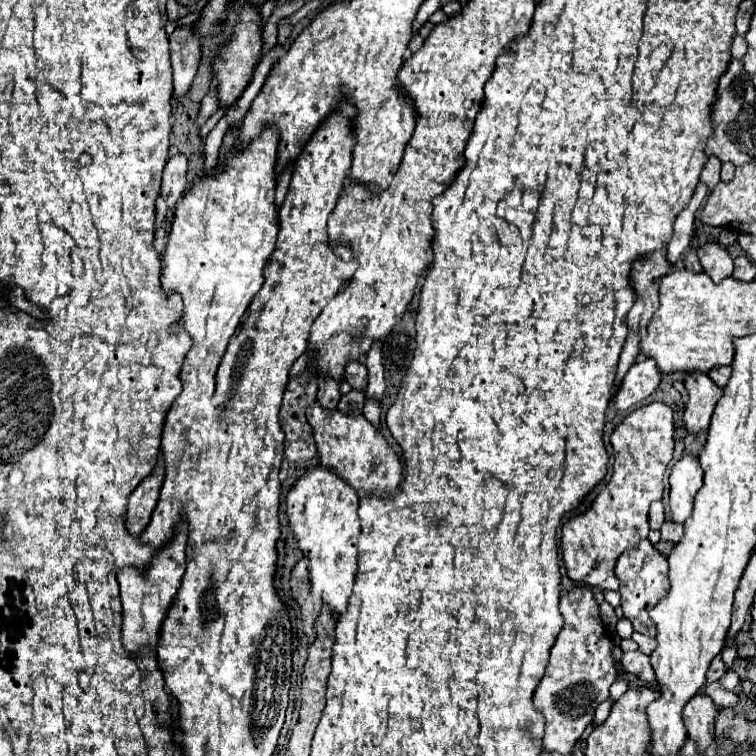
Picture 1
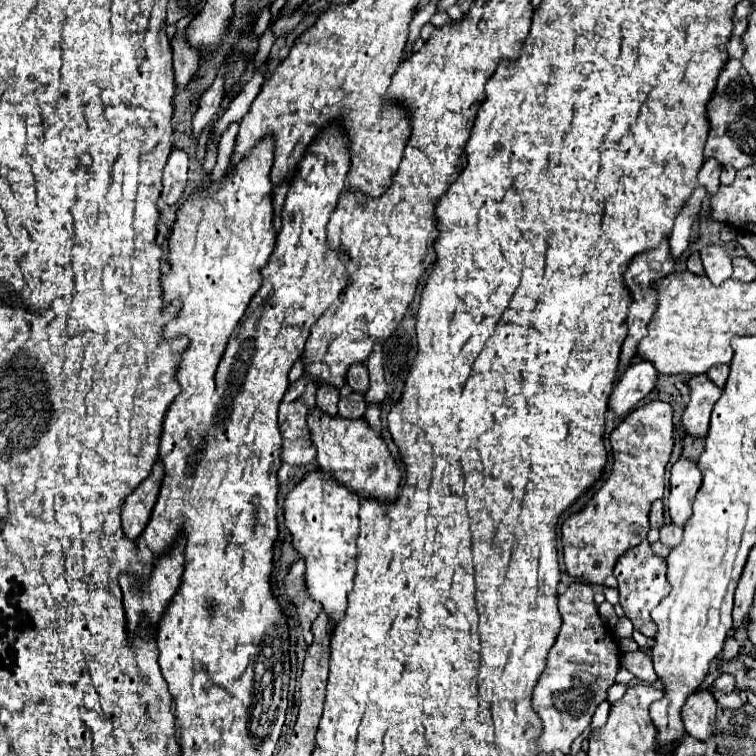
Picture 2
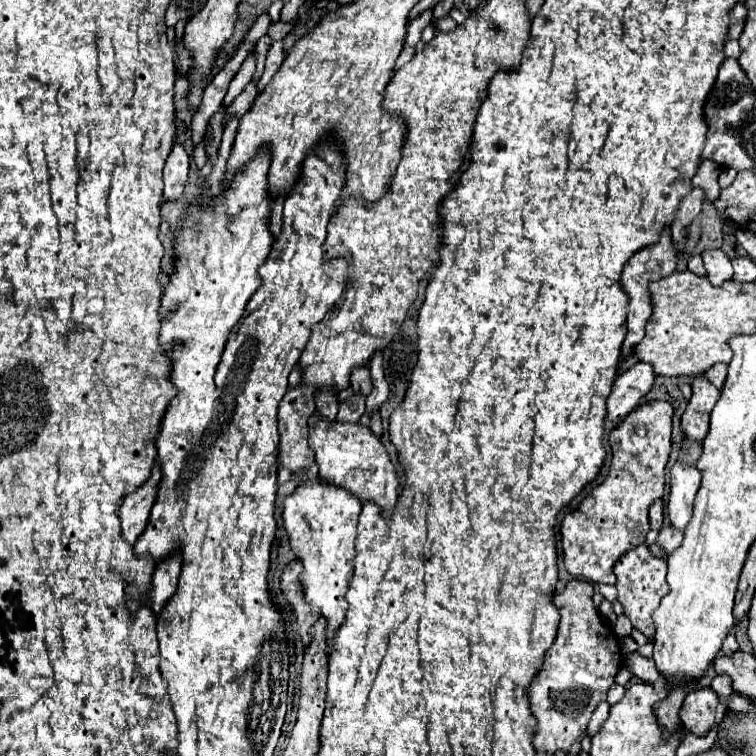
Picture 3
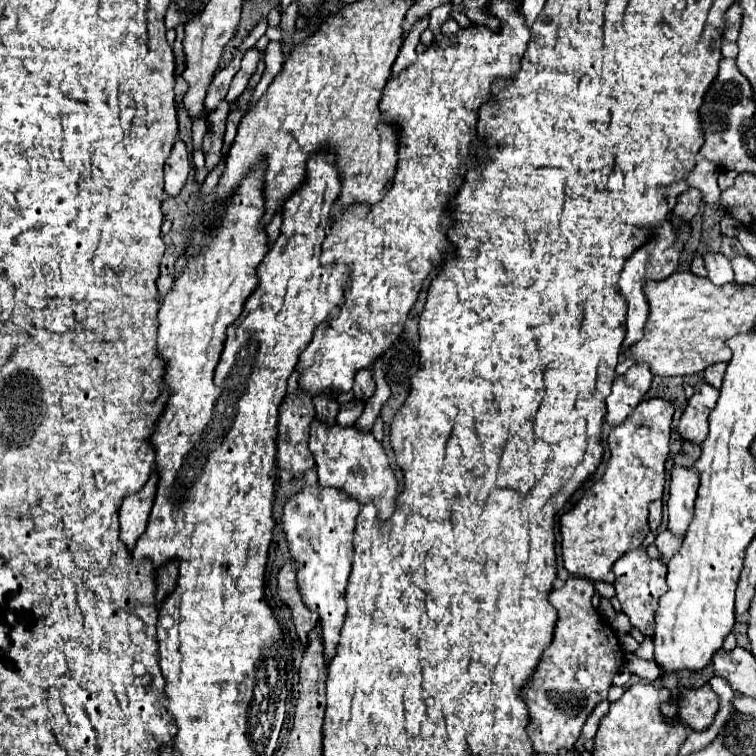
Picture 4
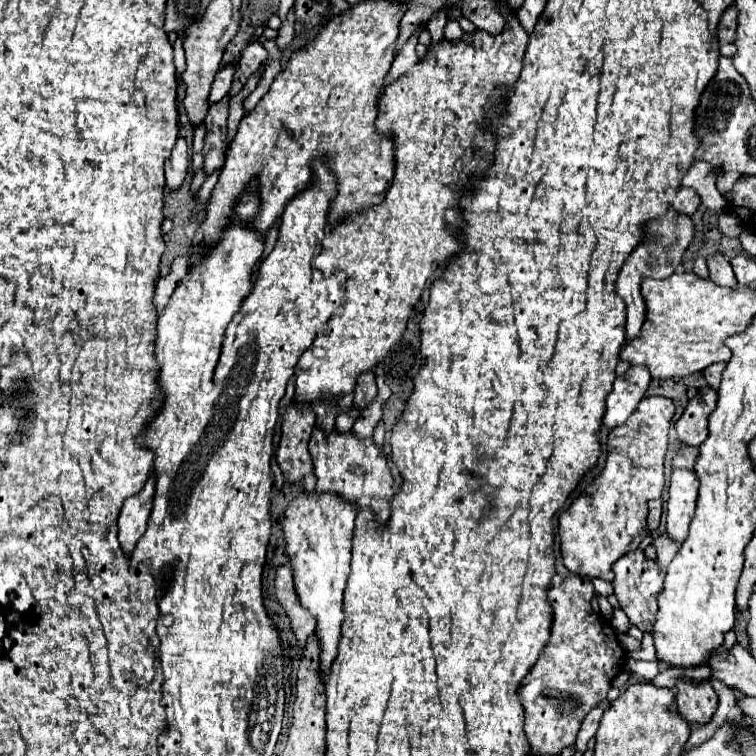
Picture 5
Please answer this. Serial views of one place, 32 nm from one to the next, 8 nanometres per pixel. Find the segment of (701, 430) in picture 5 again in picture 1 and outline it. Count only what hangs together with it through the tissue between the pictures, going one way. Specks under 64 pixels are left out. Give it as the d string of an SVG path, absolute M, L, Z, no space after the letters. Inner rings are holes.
M686 374L688 378L684 380L684 386L688 390L688 404L684 410L684 426L688 432L698 434L706 432L710 424L712 410L722 396L722 390L708 378L708 374Z

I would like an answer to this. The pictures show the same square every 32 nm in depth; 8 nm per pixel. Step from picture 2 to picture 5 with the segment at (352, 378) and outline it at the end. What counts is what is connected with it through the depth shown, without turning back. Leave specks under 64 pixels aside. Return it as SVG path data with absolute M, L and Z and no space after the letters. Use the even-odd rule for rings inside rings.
M366 372L358 378L358 388L354 390L354 404L364 410L368 408L374 398L378 396L378 386L376 386L376 378L374 378L374 372Z

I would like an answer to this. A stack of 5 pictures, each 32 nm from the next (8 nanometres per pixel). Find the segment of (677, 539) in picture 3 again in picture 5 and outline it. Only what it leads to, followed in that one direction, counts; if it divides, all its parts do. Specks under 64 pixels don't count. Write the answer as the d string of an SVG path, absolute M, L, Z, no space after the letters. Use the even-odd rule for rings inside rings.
M662 534L662 536L658 536L656 540L654 540L654 546L656 546L656 564L658 564L658 568L662 570L662 572L666 572L668 570L668 564L672 562L672 558L676 556L676 552L678 552L678 544L674 544L666 534Z

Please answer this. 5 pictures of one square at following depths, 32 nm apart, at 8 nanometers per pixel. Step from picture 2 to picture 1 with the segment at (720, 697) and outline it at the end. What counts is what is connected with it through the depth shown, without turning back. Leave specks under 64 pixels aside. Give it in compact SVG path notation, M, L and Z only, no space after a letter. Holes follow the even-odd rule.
M718 681L714 682L714 684L710 684L710 686L706 686L704 692L714 700L714 704L716 704L718 708L732 708L732 706L736 706L736 704L740 702L738 694L720 688Z

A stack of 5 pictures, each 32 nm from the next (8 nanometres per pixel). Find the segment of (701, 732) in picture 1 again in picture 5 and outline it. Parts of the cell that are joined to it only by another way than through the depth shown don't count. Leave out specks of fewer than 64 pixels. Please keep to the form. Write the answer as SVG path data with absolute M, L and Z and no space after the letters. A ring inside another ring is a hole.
M678 678L676 680L676 706L684 720L708 724L712 714L718 708L718 696L710 680L688 682L686 678Z

